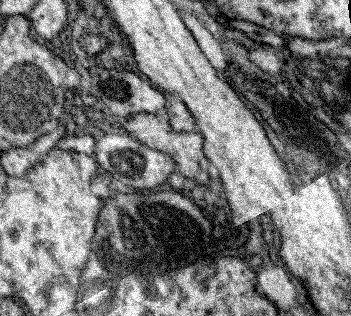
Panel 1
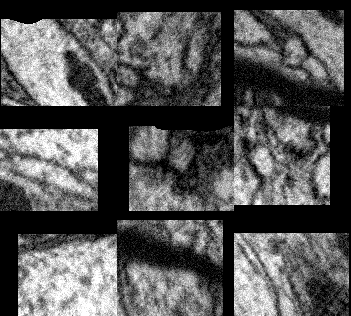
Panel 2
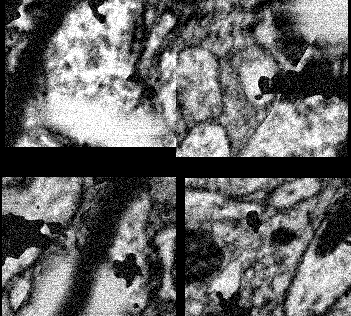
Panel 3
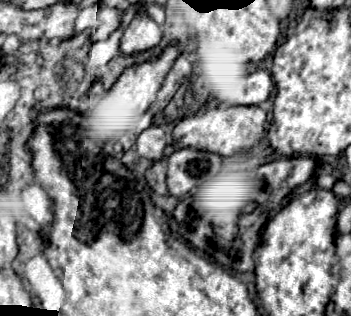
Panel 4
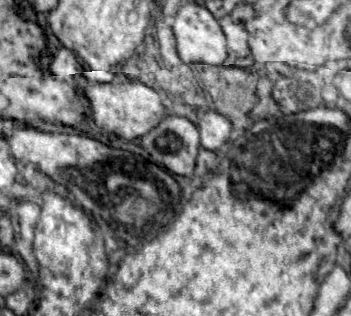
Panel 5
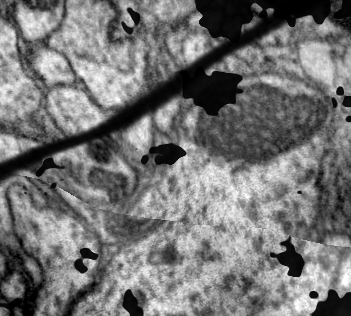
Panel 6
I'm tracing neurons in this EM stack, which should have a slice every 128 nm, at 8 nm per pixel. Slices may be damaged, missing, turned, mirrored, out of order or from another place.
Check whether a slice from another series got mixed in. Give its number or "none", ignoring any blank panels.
none

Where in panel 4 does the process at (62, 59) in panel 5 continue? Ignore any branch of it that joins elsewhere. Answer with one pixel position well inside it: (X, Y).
(257, 87)

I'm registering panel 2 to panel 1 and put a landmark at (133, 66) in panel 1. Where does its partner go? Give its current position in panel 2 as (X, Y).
(29, 96)

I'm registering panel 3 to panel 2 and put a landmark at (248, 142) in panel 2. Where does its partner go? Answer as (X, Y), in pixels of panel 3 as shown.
(267, 147)

